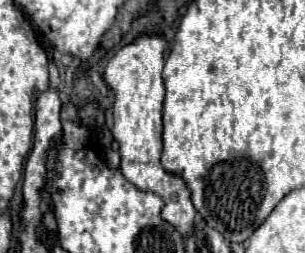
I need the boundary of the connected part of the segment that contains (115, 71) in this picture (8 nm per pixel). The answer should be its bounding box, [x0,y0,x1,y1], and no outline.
[105,35,195,237]

